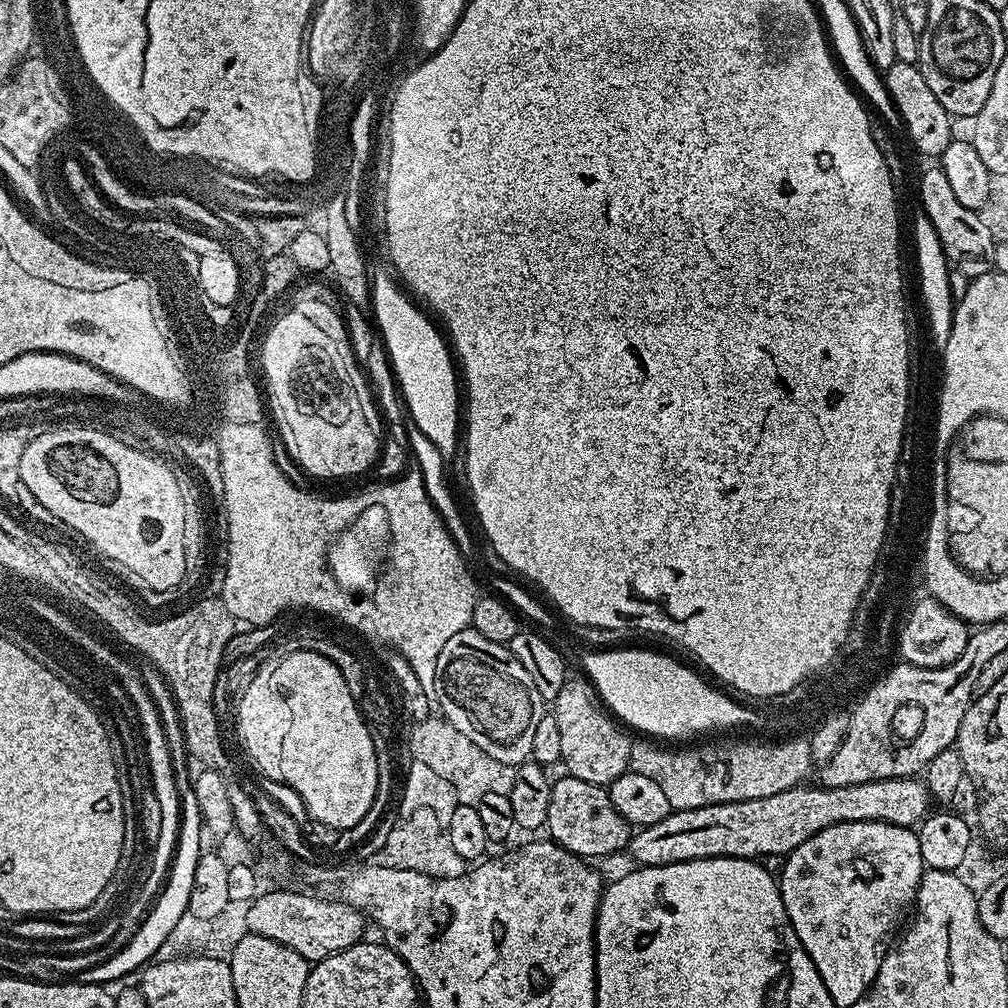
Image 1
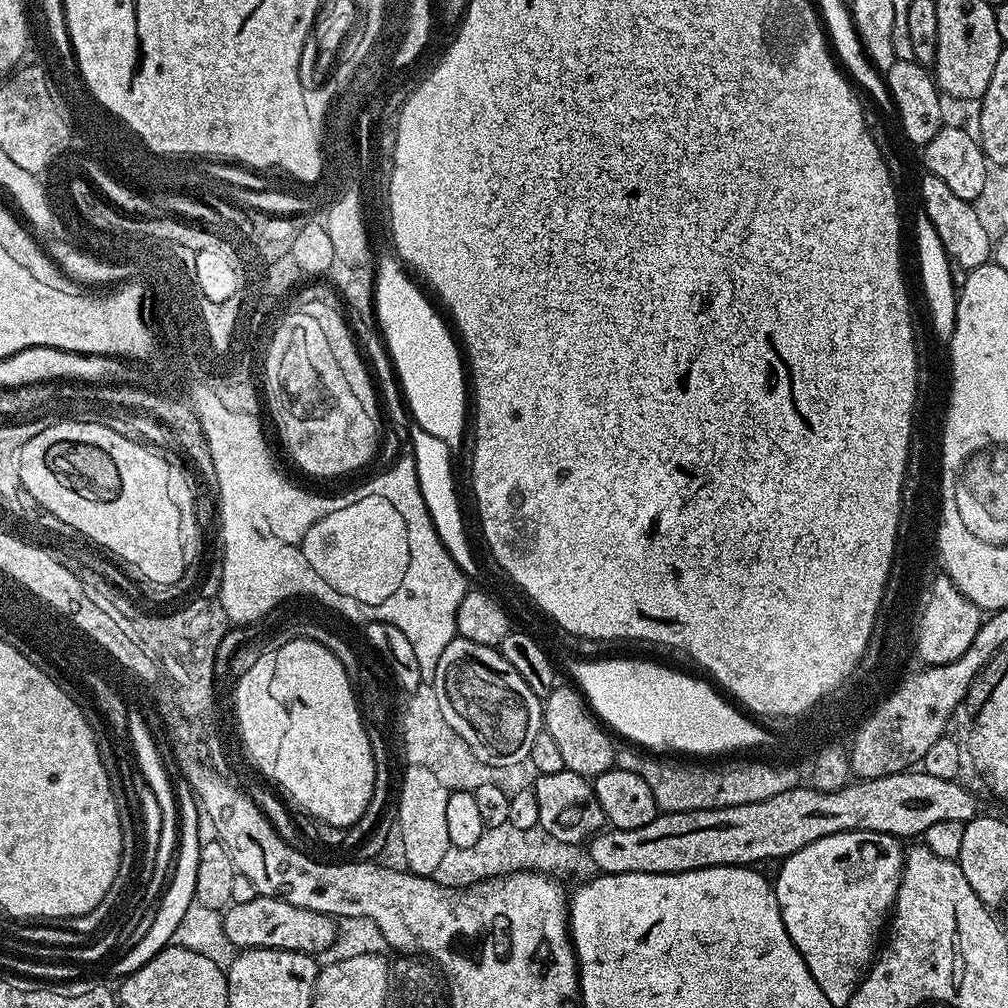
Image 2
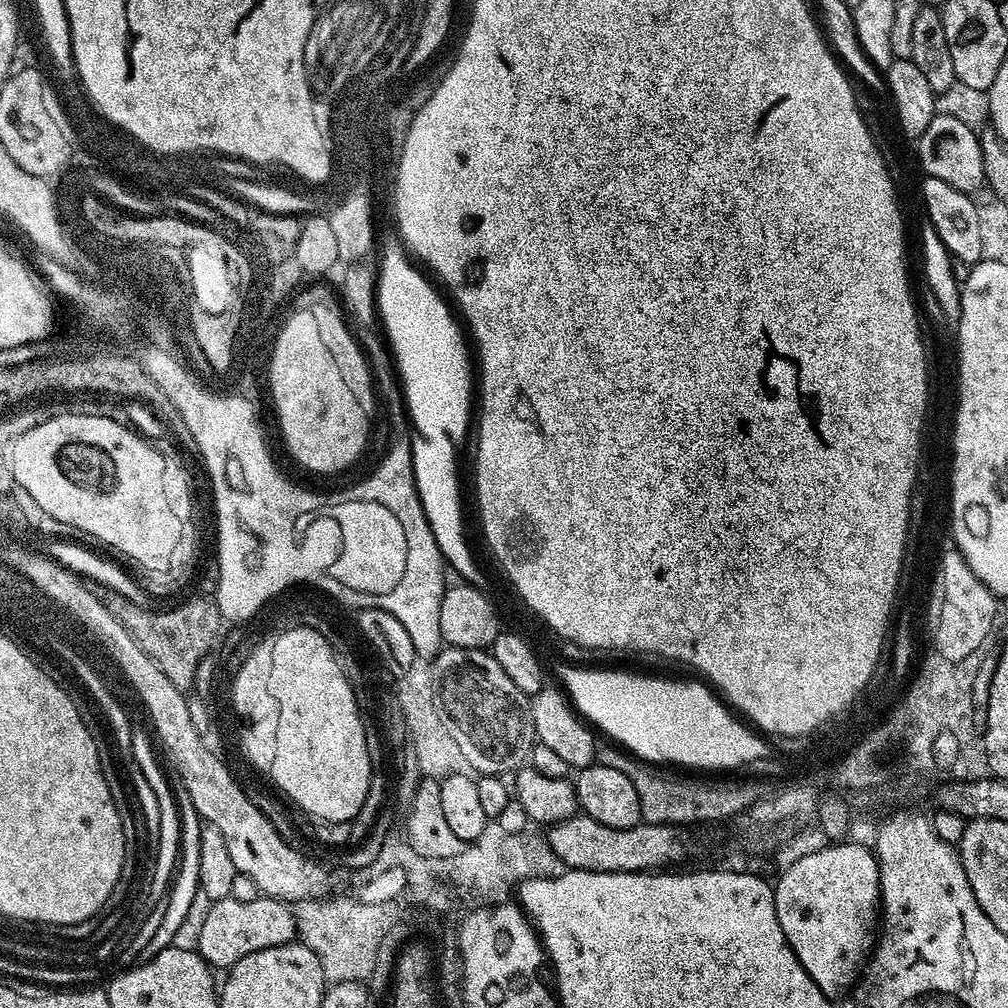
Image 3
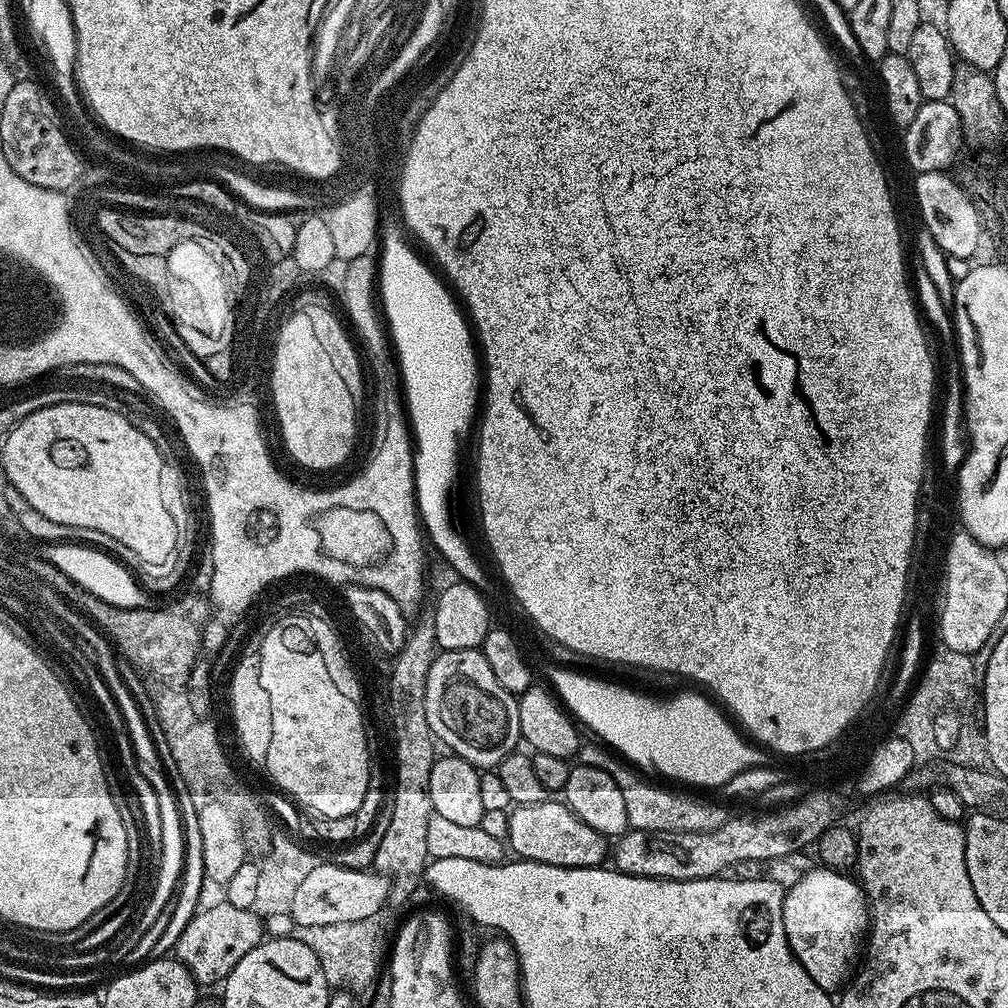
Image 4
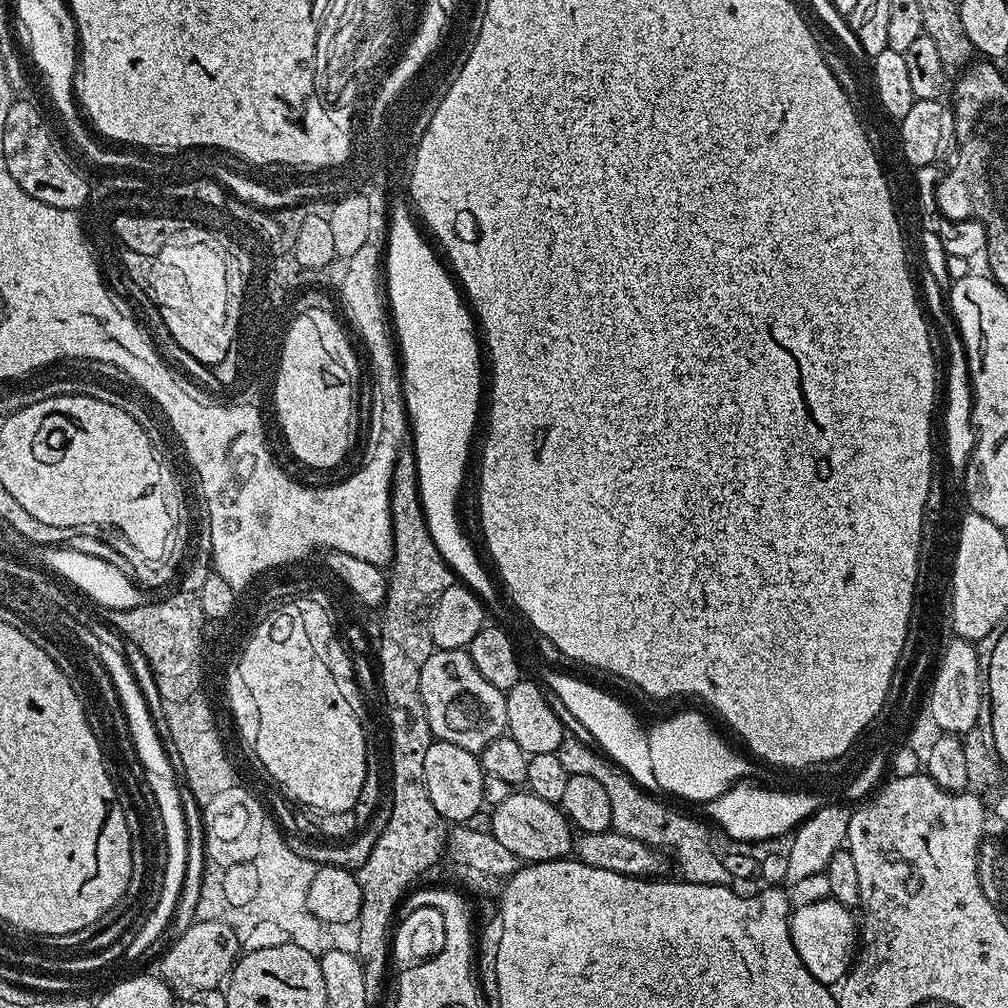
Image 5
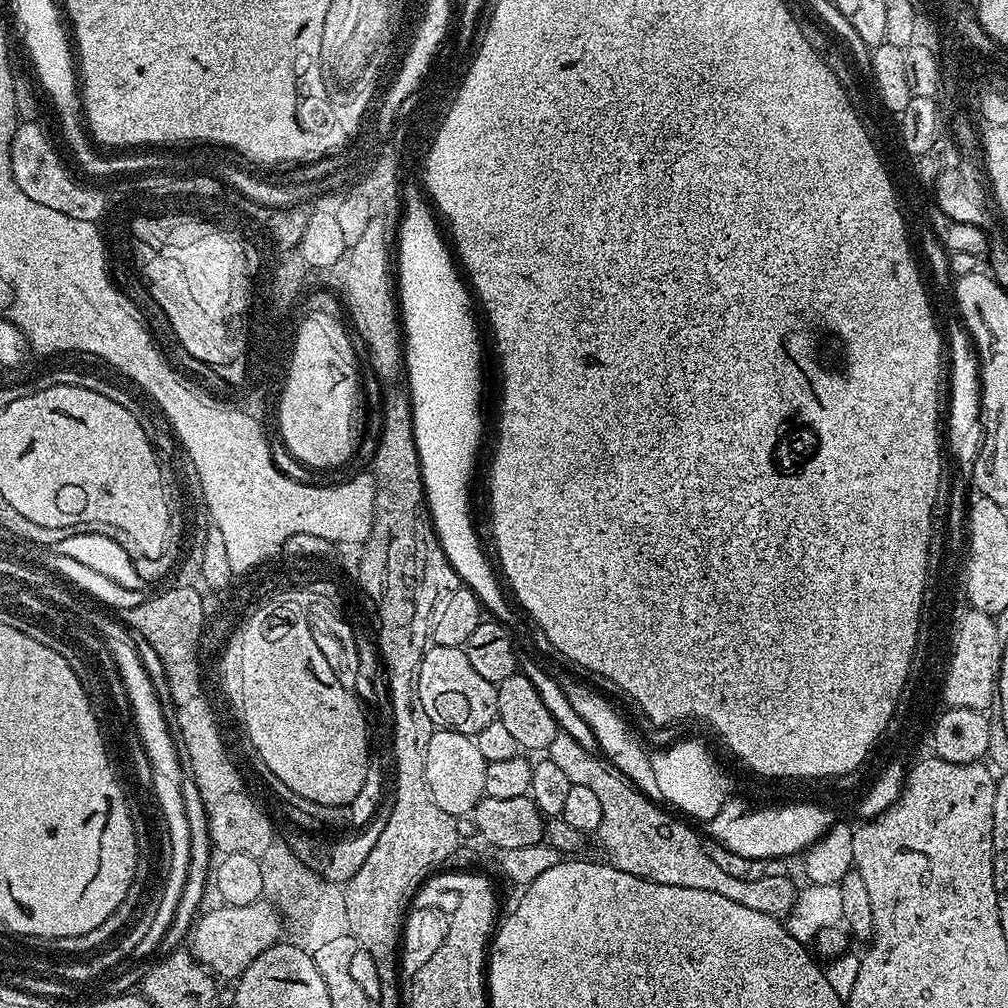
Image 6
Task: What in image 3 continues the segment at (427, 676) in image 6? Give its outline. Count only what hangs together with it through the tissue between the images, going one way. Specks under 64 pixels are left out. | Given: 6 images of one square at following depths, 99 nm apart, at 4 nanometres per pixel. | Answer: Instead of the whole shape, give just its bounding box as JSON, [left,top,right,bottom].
[434,647,536,774]

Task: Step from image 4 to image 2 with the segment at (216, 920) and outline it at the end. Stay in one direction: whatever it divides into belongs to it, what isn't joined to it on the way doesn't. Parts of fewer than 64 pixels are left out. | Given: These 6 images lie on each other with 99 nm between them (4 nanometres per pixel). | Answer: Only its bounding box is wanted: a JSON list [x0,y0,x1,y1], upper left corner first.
[223,895,338,954]

